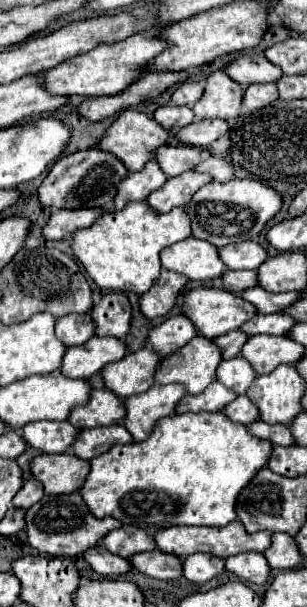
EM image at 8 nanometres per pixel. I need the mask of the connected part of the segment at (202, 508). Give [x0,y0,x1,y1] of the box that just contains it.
[79,412,273,532]

